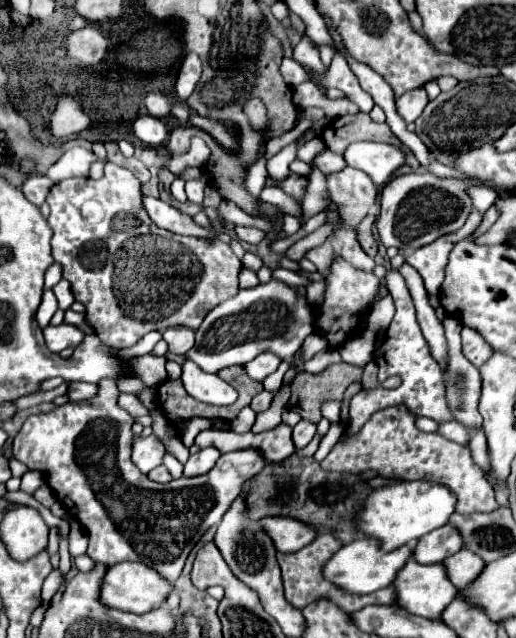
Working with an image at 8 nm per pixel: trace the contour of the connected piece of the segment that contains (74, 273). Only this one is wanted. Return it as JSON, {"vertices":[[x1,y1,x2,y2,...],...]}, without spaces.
{"vertices":[[107,162,105,176,101,180,75,177,55,184,47,194,46,203,51,208,49,226,53,230,53,260,63,266,63,278,71,282,75,298,85,304,87,322,95,328,97,338,105,346,129,348,143,334,151,330,163,332,169,326,187,326,197,330,211,308,239,292,239,272,243,264,229,244,221,240,209,244,199,238,179,236,157,228,143,206,141,182,117,164]]}

